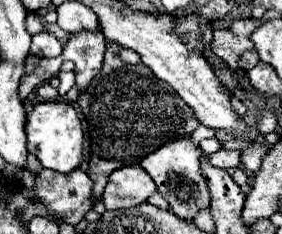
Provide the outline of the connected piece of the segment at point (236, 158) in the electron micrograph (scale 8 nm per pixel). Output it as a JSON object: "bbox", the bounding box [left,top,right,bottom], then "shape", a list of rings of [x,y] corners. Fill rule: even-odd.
{"bbox":[210,149,242,169],"shape":[[[220,149],[220,151],[216,151],[216,153],[210,155],[210,163],[214,163],[216,167],[222,167],[222,169],[240,167],[240,165],[242,165],[242,153],[240,153],[240,151]]]}

